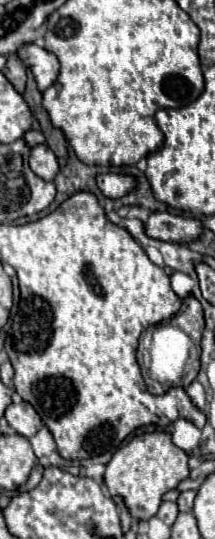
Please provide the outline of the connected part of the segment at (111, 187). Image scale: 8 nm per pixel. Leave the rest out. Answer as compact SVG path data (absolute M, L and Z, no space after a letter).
M105 173L97 177L97 185L103 191L105 197L123 197L135 187L135 179L129 175L119 175L119 173Z

